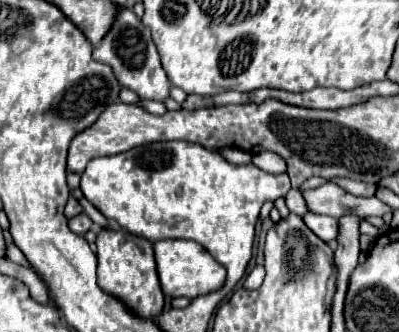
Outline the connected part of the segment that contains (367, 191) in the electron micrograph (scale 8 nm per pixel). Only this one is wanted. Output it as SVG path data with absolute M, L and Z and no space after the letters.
M333 179L339 187L343 187L345 191L349 191L351 195L359 195L359 197L373 197L377 187L369 185L369 183L361 183L361 181L351 181L351 179Z

